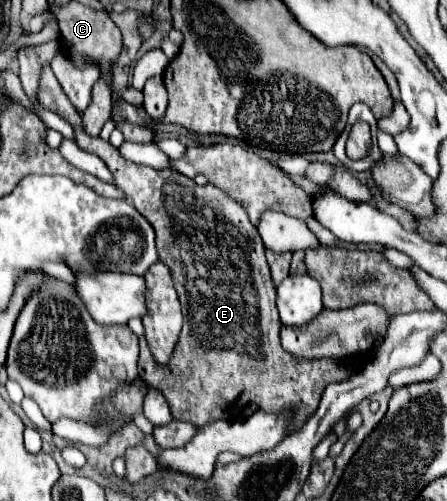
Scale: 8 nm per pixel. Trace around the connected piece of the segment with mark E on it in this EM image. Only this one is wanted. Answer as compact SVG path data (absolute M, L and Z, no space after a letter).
M46 65L40 75L38 99L44 109L58 113L74 127L76 143L82 149L96 153L100 159L104 159L104 163L114 175L116 185L124 191L126 199L138 209L138 213L142 213L150 221L150 225L156 231L158 257L170 269L172 283L182 303L184 327L168 367L156 364L146 338L139 337L139 363L143 367L145 381L150 387L160 389L166 395L168 403L192 403L192 413L204 413L204 415L192 415L192 419L202 419L202 425L216 421L218 411L236 411L242 403L258 403L262 411L276 413L276 415L280 415L284 409L294 409L296 431L300 431L304 427L304 421L308 421L308 417L312 417L314 409L318 407L324 387L328 383L346 381L354 373L354 367L352 367L352 359L346 359L346 363L344 359L304 361L284 351L278 337L280 319L274 305L274 285L264 257L264 243L258 235L258 229L250 223L246 211L210 183L206 187L198 187L190 177L184 177L174 169L156 171L146 165L136 165L124 159L120 151L114 145L110 145L110 141L104 141L100 137L88 137L88 133L84 133L80 113L74 107L70 107L70 101L64 95L50 65Z

